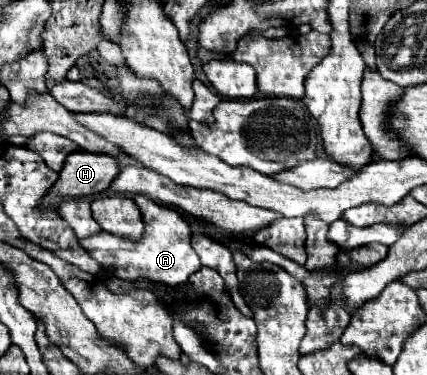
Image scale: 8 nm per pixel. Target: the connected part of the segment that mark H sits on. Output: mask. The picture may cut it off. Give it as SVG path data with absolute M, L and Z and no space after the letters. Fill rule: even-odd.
M81 149L79 153L69 153L57 183L43 201L43 209L57 209L65 197L79 199L105 191L117 175L117 169L121 169L121 165L115 157L85 153Z

